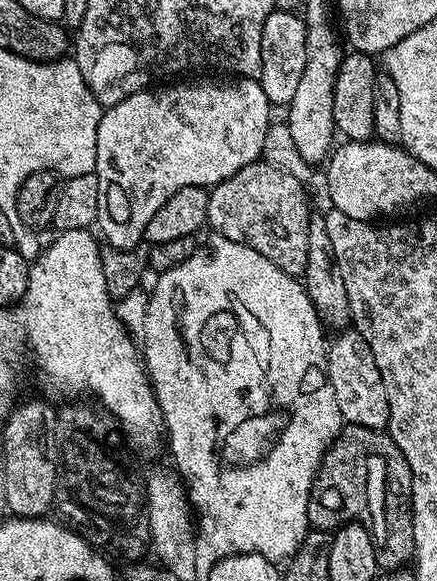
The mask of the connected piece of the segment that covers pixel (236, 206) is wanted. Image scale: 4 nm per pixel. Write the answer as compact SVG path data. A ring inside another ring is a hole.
M272 163L245 165L233 177L210 188L207 227L220 239L257 249L261 257L273 261L287 275L302 276L305 257L309 257L309 221L313 214L303 187L300 179Z

